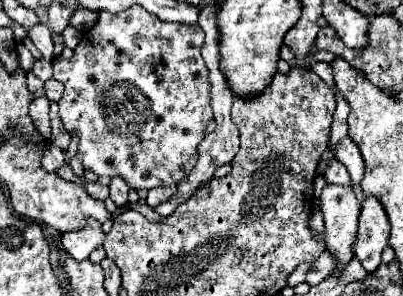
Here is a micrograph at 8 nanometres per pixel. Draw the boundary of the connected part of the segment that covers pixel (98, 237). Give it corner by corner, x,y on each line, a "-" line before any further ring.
88,220
88,224
84,226
84,230
78,232
66,232
62,234
62,244
64,248
76,258
76,260
86,260
88,254
104,244
106,234
102,232
100,222
96,220

